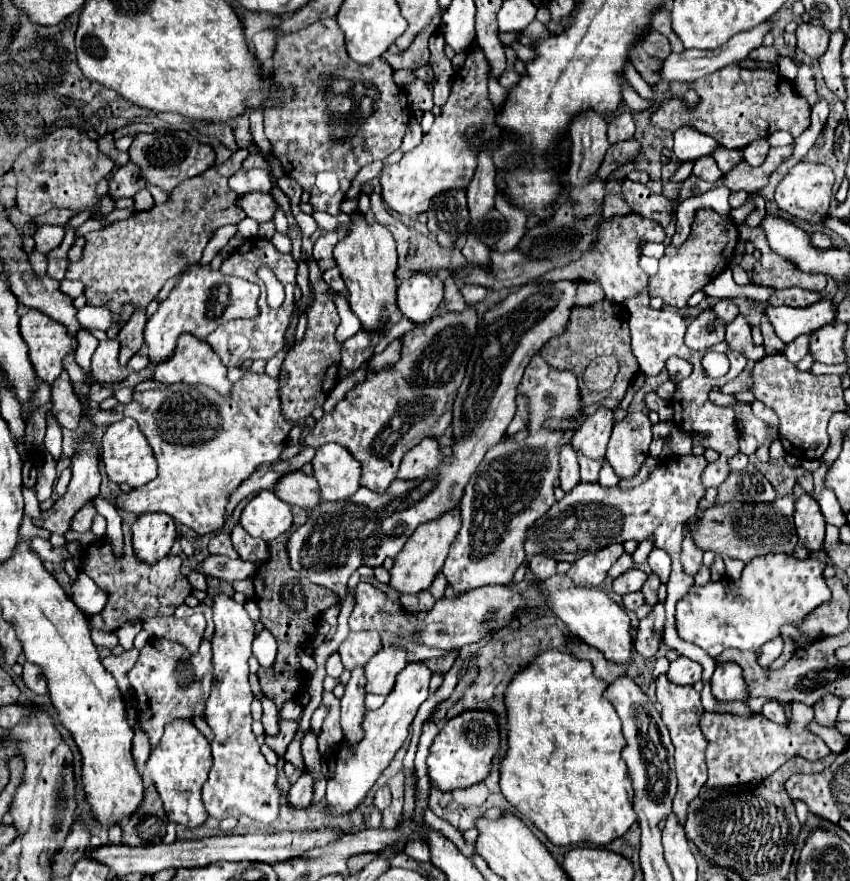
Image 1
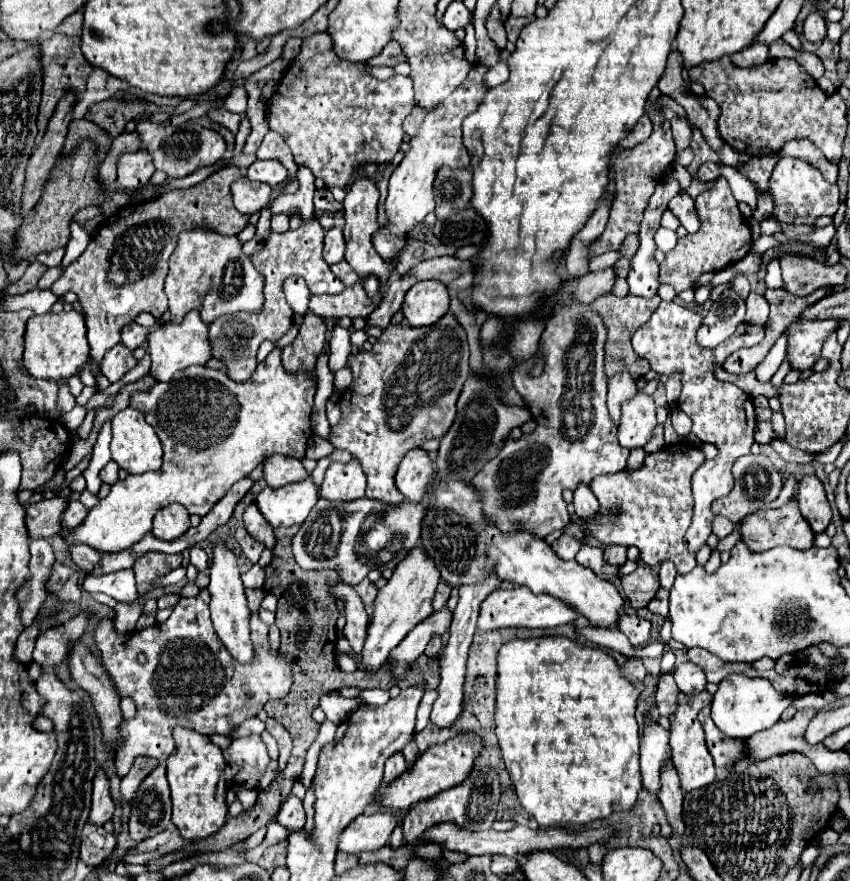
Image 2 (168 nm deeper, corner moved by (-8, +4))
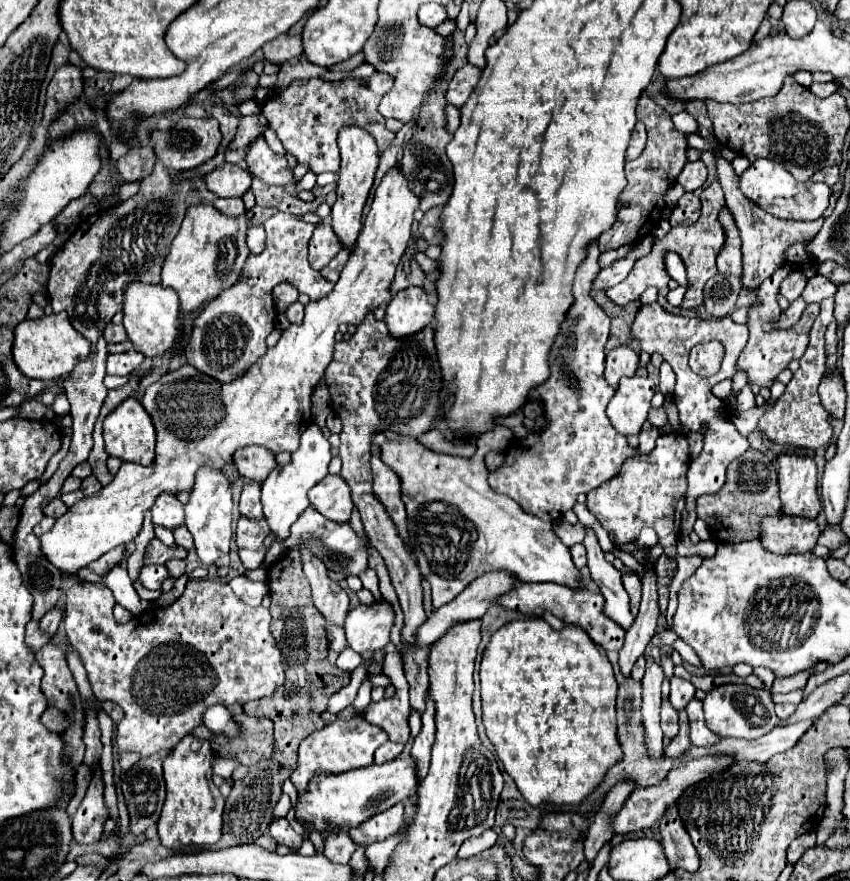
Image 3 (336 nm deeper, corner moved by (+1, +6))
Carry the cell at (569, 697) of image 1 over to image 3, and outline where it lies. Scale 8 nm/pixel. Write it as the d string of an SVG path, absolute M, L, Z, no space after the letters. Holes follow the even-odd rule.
M525 618L525 620L513 620L511 624L505 624L495 632L483 652L481 660L481 700L483 700L483 724L487 730L489 740L495 746L495 752L499 760L503 762L507 774L515 780L519 792L525 796L525 800L531 806L539 806L541 802L553 802L553 804L579 804L605 776L605 772L619 762L623 756L621 746L617 742L617 718L615 718L615 698L617 698L617 682L613 676L613 666L607 660L605 652L595 646L595 642L583 632L583 628L575 624L565 624L561 630L553 630L543 618Z

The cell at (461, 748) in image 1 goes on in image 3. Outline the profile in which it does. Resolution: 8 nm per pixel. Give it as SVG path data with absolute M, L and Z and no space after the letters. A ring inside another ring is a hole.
M399 756L387 764L371 764L367 768L355 768L341 774L315 772L307 784L307 790L297 794L297 802L293 804L295 820L303 826L305 836L309 836L311 830L317 830L319 834L327 830L351 830L397 802L405 802L415 790L417 778L411 756Z

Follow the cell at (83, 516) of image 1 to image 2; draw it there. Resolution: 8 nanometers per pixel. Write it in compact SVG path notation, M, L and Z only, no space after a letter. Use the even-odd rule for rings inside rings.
M72 498L72 502L68 504L68 510L64 512L62 526L64 528L76 528L76 526L80 526L84 522L86 516L88 516L88 508L78 498Z

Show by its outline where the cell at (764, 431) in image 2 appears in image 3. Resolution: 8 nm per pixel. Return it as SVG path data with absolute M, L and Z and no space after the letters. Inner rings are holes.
M825 298L821 302L821 312L819 312L819 316L813 322L813 328L810 330L809 350L801 356L799 370L793 374L791 382L787 384L785 394L777 400L777 404L769 410L769 414L759 420L759 430L767 438L771 438L773 442L797 444L797 446L817 450L817 448L825 446L833 436L831 416L827 416L825 408L821 406L819 394L817 394L819 382L825 374L825 330L831 322L833 322L833 298Z

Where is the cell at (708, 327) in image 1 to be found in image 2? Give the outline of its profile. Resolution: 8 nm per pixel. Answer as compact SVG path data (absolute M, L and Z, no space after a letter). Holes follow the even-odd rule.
M724 290L716 302L712 302L706 318L702 320L696 338L704 348L714 348L724 342L744 322L744 300L732 290Z

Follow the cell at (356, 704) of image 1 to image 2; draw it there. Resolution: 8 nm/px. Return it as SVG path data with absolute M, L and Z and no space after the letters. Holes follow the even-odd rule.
M422 546L412 548L408 556L394 568L394 574L388 580L388 584L380 588L378 598L374 602L374 614L370 616L368 638L362 650L362 664L366 674L376 674L386 662L390 650L398 646L418 622L426 620L434 612L432 600L434 600L438 582L440 582L440 568L432 558L428 558Z

